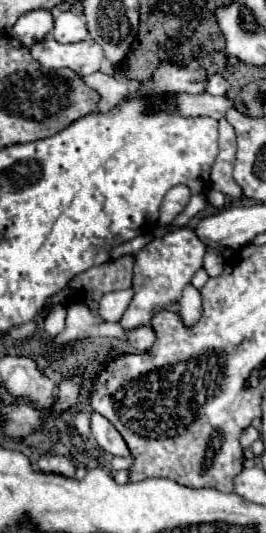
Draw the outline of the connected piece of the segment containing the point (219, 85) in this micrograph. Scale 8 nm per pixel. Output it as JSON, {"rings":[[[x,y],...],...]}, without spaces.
{"rings":[[[208,74],[208,82],[206,82],[206,92],[214,94],[214,96],[222,96],[228,92],[228,82],[220,76],[220,74]]]}

